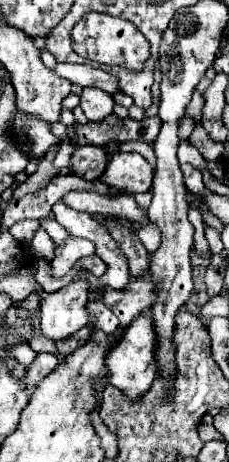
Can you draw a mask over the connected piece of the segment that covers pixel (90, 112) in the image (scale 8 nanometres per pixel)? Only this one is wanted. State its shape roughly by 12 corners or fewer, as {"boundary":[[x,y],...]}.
{"boundary":[[84,88],[80,106],[88,120],[112,114],[114,98],[100,88]]}

